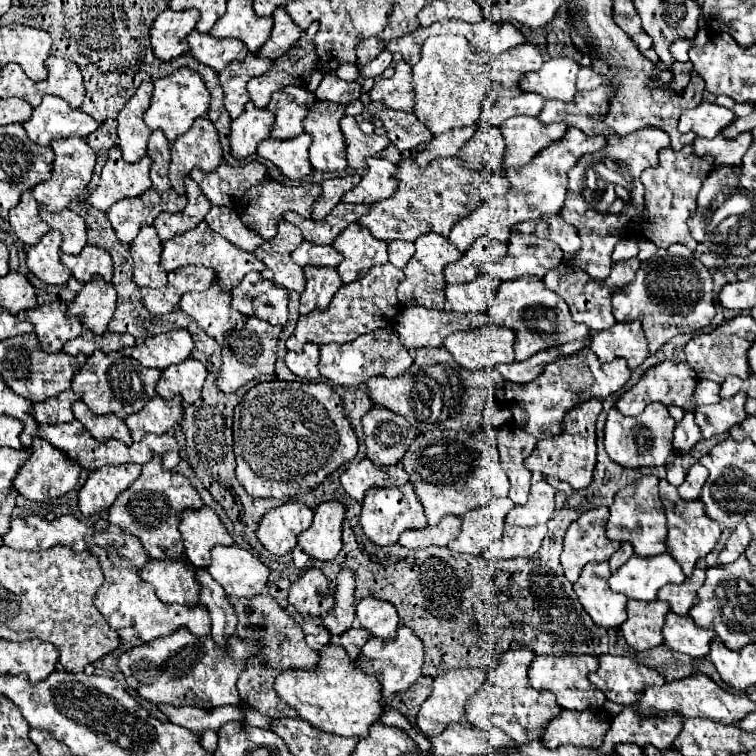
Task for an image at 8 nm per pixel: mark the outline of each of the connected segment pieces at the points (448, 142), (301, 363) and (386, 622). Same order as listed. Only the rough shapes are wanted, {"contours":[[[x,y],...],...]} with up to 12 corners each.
{"contours":[[[476,125],[434,135],[418,153],[426,167],[436,157],[454,157],[476,131]],[[318,345],[286,353],[286,367],[300,379],[318,379]],[[366,597],[356,617],[374,637],[392,639],[398,613],[388,601]]]}

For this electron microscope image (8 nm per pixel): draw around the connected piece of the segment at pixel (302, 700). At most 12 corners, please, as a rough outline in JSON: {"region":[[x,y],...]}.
{"region":[[342,645],[314,671],[286,669],[274,689],[324,733],[366,737],[380,683]]}

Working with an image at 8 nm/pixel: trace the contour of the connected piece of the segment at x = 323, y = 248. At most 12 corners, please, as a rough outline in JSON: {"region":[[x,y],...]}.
{"region":[[302,241],[292,253],[300,267],[330,265],[342,261],[332,245]]}

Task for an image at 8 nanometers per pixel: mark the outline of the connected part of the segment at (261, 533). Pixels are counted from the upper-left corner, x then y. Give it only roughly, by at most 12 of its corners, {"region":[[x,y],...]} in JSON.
{"region":[[288,501],[262,517],[256,535],[288,555],[310,527],[308,505]]}

